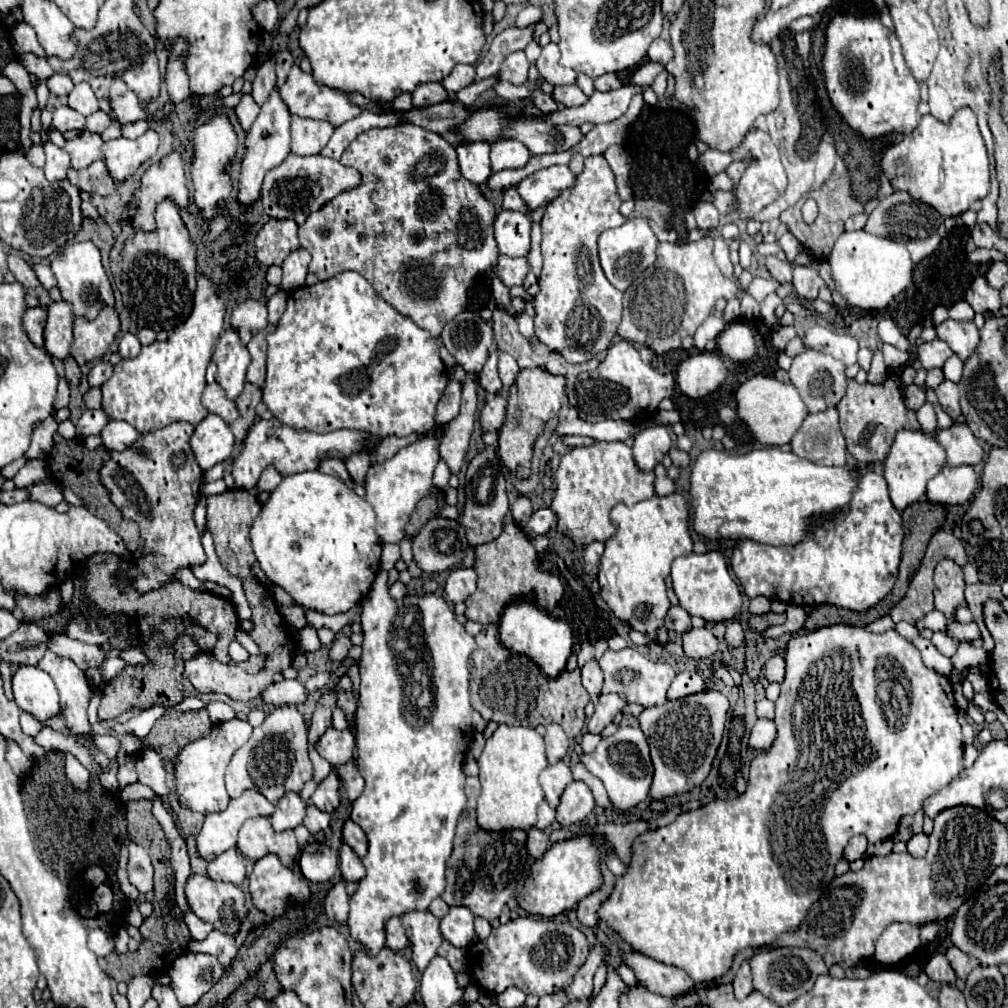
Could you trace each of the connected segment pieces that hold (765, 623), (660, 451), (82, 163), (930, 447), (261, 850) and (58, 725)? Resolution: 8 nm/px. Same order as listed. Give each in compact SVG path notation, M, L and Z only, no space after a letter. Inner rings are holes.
M768 612L768 614L762 614L762 616L752 616L750 620L748 620L748 628L752 630L752 632L764 632L768 626L772 626L772 624L784 624L786 622L786 614L772 614L772 612Z
M650 426L642 432L638 432L634 446L632 446L636 464L644 472L652 470L658 462L662 462L668 448L670 448L670 436L664 426Z
M84 130L76 138L66 140L64 150L72 156L72 168L88 168L92 162L102 158L100 146L102 146L100 134Z
M900 430L892 442L892 448L884 460L884 478L888 482L890 500L898 512L902 512L912 502L918 502L926 494L926 482L934 478L944 466L944 450L936 438L926 436L924 432Z
M256 816L242 824L238 832L236 848L240 850L242 856L250 860L260 860L266 854L278 854L278 858L286 866L292 866L296 854L300 852L294 832L292 830L284 830L284 832L272 830L266 816Z
M52 716L48 720L42 720L42 726L52 728L52 730L64 734L64 736L70 736L70 728L68 728L68 724L66 724L66 720L62 716Z

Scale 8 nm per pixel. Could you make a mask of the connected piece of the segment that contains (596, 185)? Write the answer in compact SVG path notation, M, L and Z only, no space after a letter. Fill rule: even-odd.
M592 156L586 158L586 166L576 176L574 186L546 206L540 222L544 268L538 280L540 292L534 296L534 330L542 344L560 352L568 362L584 362L604 352L620 324L622 292L606 280L598 258L598 236L626 222L620 214L620 204L622 198L618 196L612 168L604 156Z

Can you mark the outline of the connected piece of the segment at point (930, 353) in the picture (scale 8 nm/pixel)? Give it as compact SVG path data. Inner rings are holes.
M934 340L934 342L928 342L928 344L922 344L918 348L918 358L922 360L922 366L926 370L932 370L932 368L942 368L944 362L952 356L952 348L942 342L942 340Z

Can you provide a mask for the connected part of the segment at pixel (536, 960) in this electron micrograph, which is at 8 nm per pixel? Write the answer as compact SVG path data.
M524 916L494 928L486 940L474 942L468 948L468 972L472 972L472 978L492 994L500 994L508 986L516 986L526 994L542 996L548 990L568 986L572 974L584 964L588 952L590 946L586 936L566 920Z

